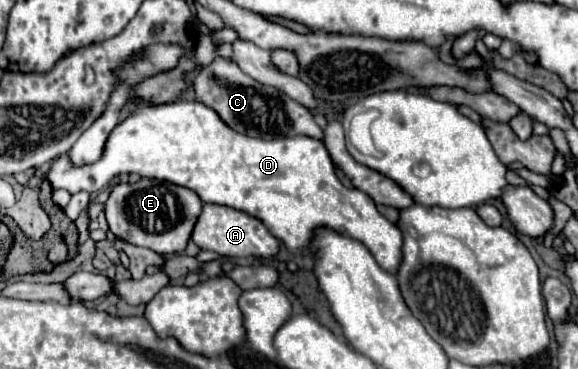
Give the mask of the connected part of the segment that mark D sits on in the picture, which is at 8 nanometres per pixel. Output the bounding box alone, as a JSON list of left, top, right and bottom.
[47,100,403,274]

